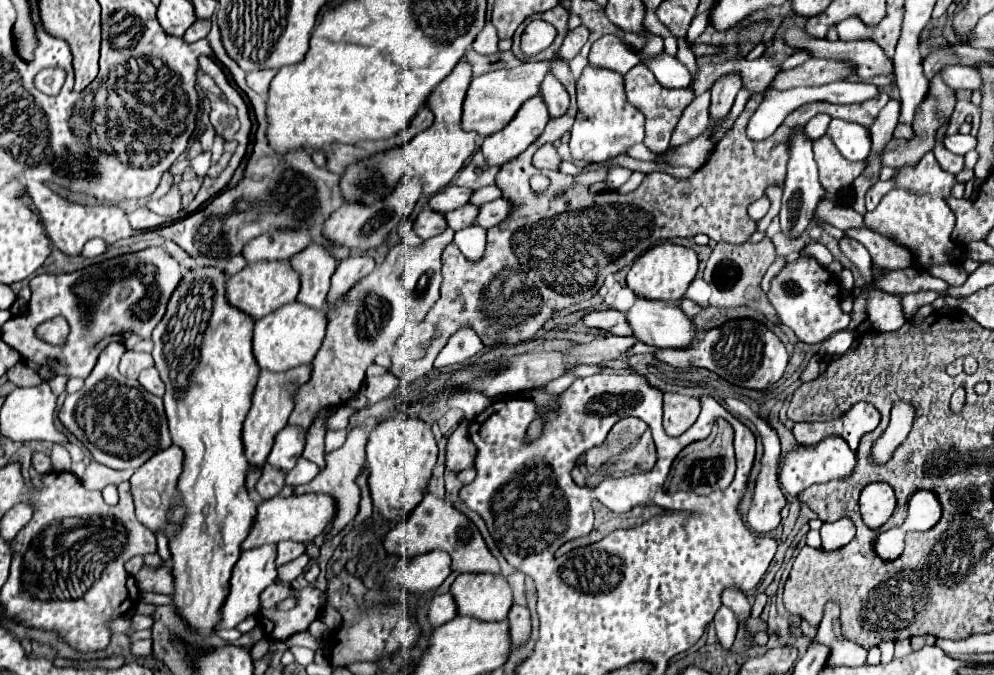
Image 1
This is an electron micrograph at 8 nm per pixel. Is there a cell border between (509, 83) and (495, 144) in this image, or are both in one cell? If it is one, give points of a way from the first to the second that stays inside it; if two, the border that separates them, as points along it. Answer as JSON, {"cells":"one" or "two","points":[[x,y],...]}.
{"cells":"two","points":[[485,137],[502,130],[515,117],[519,108],[527,100],[538,95]]}

